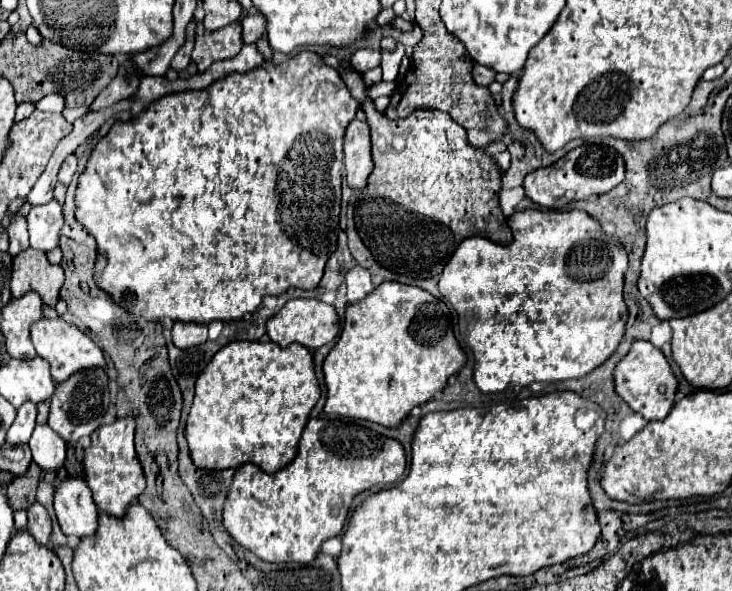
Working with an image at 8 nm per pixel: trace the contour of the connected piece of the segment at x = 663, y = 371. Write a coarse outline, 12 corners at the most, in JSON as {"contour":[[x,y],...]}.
{"contour":[[634,341],[614,389],[646,421],[662,421],[678,381],[658,347]]}

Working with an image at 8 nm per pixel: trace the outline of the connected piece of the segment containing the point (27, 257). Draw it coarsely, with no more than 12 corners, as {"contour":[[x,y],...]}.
{"contour":[[44,251],[14,257],[12,297],[38,291],[56,305],[64,283],[62,265]]}

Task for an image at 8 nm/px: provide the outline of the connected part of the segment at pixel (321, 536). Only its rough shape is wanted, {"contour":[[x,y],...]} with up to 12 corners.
{"contour":[[312,417],[278,473],[236,469],[224,527],[310,563],[352,499],[396,483],[400,441]]}

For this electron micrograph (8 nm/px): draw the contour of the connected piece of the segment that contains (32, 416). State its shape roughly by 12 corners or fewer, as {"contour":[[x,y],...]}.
{"contour":[[26,401],[6,433],[10,445],[28,443],[36,405]]}

